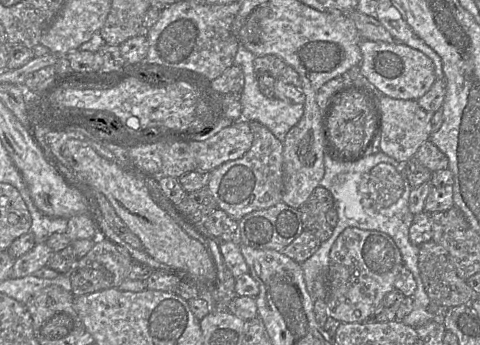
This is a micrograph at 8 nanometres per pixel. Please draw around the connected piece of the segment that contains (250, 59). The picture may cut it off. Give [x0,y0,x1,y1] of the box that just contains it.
[234,45,304,143]

